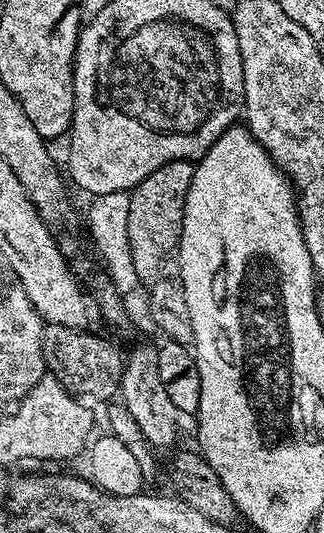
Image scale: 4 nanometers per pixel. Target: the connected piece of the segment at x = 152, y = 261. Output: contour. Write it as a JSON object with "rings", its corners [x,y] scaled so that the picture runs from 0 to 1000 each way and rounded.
{"rings":[[[528,300],[488,311],[475,326],[438,334],[432,347],[401,362],[401,477],[414,482],[414,507],[435,529],[466,529],[500,492],[546,471],[562,439],[574,364],[586,356],[602,317],[596,302]]]}

